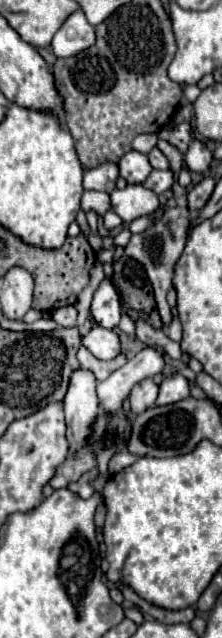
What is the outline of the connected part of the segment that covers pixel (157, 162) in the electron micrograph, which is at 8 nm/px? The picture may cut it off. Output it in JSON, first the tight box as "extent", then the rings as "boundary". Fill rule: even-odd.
{"extent":[148,148,170,170],"boundary":[[[152,148],[152,150],[148,152],[148,158],[150,158],[152,168],[156,168],[156,170],[168,170],[168,168],[170,168],[170,166],[168,166],[168,158],[166,158],[158,148]]]}

